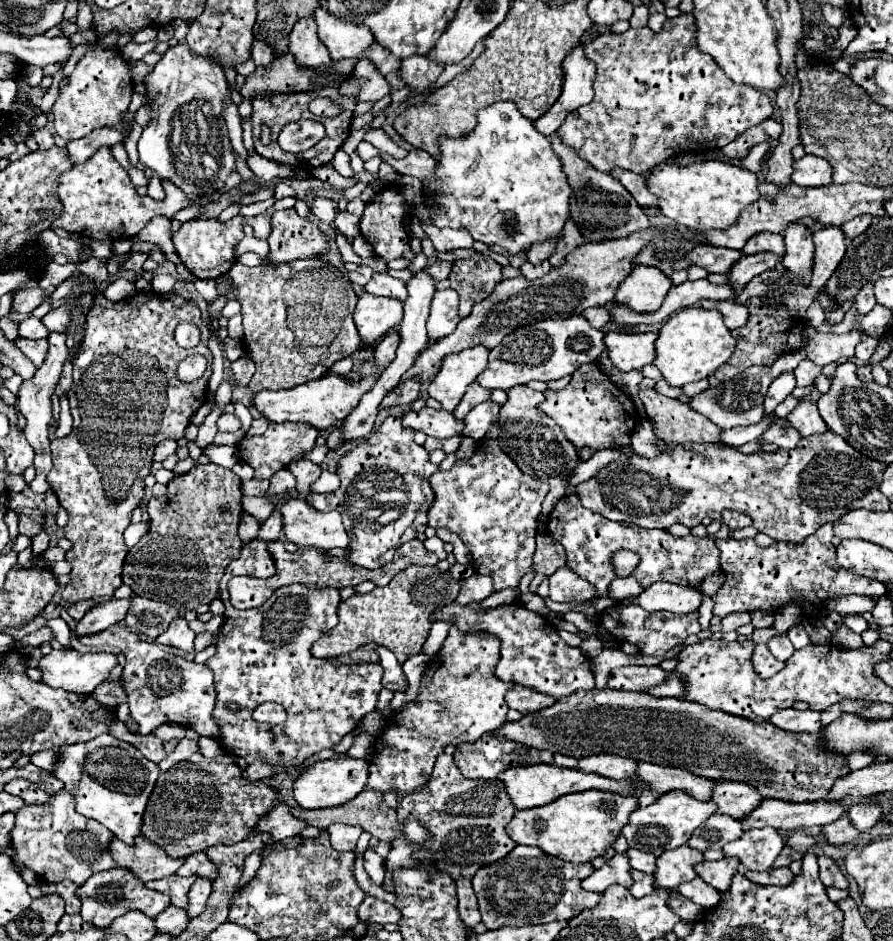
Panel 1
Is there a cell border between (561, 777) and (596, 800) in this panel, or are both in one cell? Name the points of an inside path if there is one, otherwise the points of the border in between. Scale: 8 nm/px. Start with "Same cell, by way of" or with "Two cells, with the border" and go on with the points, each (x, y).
Two cells, with the border (516, 810), (540, 807), (554, 802), (555, 799), (563, 795), (593, 789), (638, 798)

